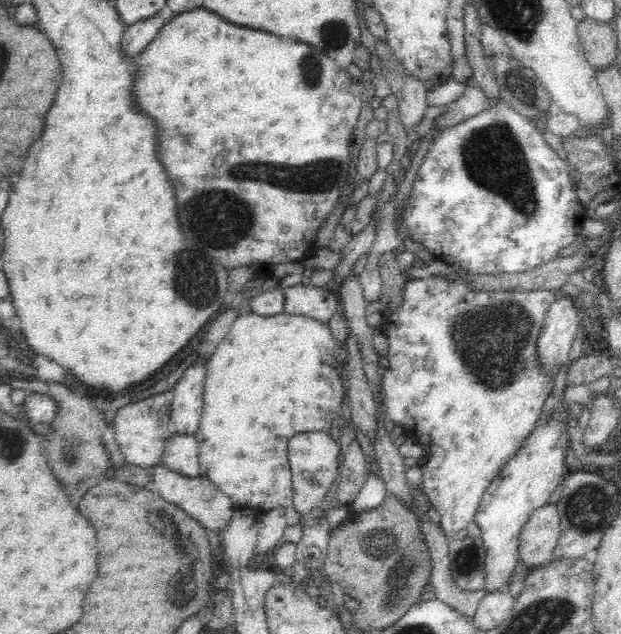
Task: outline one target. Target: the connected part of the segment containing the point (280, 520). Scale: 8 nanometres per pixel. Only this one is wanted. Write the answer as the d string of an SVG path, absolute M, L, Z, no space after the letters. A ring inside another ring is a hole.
M274 508L260 520L255 555L265 554L270 548L277 548L283 542L282 535L287 527L286 509Z

